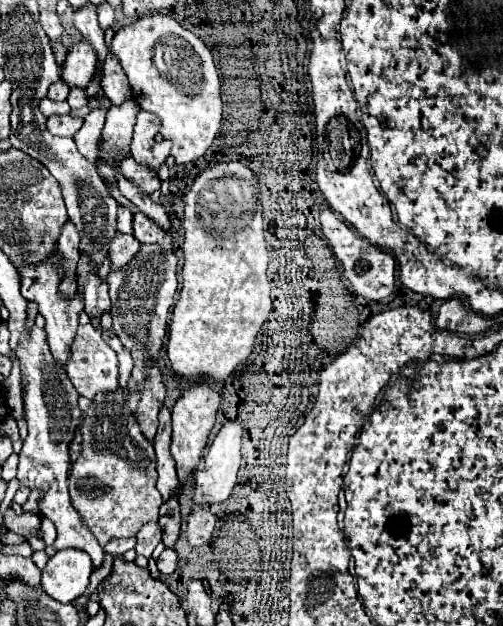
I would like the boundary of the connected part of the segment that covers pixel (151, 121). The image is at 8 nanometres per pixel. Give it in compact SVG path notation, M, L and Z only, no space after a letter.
M140 110L136 116L136 128L134 128L130 150L132 150L132 158L138 164L150 168L152 172L158 172L158 168L166 162L170 154L168 142L156 142L158 130L160 130L158 116Z

